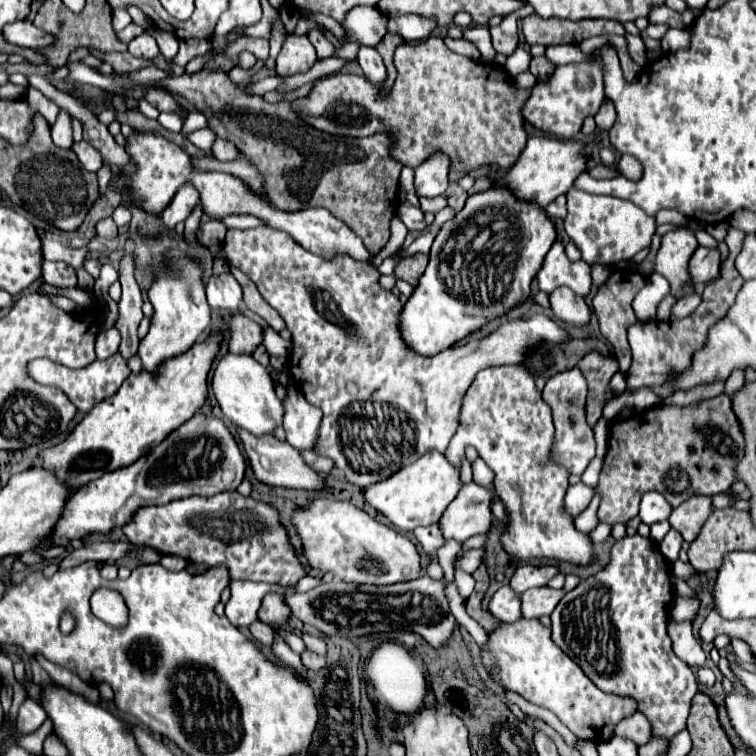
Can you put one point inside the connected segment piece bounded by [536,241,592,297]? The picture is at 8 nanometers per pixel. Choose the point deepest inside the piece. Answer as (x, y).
(558, 270)

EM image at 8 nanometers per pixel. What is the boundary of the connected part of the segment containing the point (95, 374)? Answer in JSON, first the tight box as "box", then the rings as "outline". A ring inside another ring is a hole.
{"box":[26,351,130,413],"outline":[[[116,351],[110,359],[104,359],[104,361],[102,359],[94,359],[90,365],[86,365],[82,369],[70,369],[70,367],[66,367],[62,363],[54,363],[50,359],[34,359],[26,367],[26,371],[28,371],[28,377],[32,377],[34,381],[38,381],[42,385],[52,385],[52,387],[62,389],[66,393],[66,397],[84,413],[94,409],[94,405],[98,405],[106,397],[114,395],[118,391],[118,387],[130,375],[130,369],[128,369],[124,357],[120,355],[120,351]]]}

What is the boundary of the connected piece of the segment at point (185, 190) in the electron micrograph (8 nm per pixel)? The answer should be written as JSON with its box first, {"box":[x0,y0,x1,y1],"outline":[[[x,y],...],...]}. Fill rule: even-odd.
{"box":[162,183,200,229],"outline":[[[186,183],[174,195],[170,205],[162,213],[162,221],[166,227],[174,229],[180,221],[186,221],[186,217],[198,207],[200,203],[199,193],[191,184]]]}

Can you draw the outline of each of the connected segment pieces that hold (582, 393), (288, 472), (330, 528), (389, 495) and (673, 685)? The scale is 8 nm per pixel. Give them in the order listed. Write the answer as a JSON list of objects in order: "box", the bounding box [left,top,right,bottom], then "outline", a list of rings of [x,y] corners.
[{"box":[542,367,596,475],"outline":[[[578,367],[568,369],[566,373],[558,373],[546,381],[546,387],[542,391],[544,401],[552,409],[554,417],[554,445],[550,449],[550,455],[558,465],[562,465],[568,473],[572,475],[582,475],[588,463],[596,455],[596,443],[594,443],[594,433],[592,427],[586,423],[584,417],[584,403],[586,403],[586,379],[582,377],[582,371]]]},{"box":[236,427,324,489],"outline":[[[236,427],[236,431],[238,431],[238,437],[240,437],[240,441],[244,445],[244,451],[246,451],[246,457],[250,461],[250,467],[252,467],[258,481],[268,483],[268,485],[302,487],[302,489],[322,489],[324,487],[324,479],[302,461],[298,449],[290,447],[284,441],[278,441],[274,435],[254,437],[252,433],[246,433],[244,429],[238,429],[238,427]]]},{"box":[294,497,422,585],"outline":[[[332,497],[314,499],[310,507],[296,513],[294,525],[302,535],[304,557],[310,567],[318,569],[318,575],[330,571],[336,579],[354,585],[392,585],[400,581],[414,581],[422,575],[416,545],[392,527],[378,523],[350,501]]]},{"box":[364,451,460,531],"outline":[[[428,451],[416,463],[402,467],[386,481],[378,481],[366,487],[364,497],[368,505],[388,517],[400,531],[414,531],[418,525],[432,525],[434,521],[438,521],[444,509],[460,491],[460,485],[460,473],[446,461],[446,457],[438,451]]]},{"box":[550,535,698,739],"outline":[[[634,535],[616,541],[610,551],[608,565],[568,591],[560,599],[556,611],[550,615],[552,641],[566,655],[570,655],[570,659],[582,667],[584,675],[602,691],[634,697],[638,701],[638,711],[650,719],[652,733],[664,739],[672,739],[678,731],[686,729],[690,701],[698,691],[696,675],[684,661],[676,657],[666,631],[672,601],[674,589],[670,583],[670,561],[666,563],[666,557],[662,557],[654,541],[642,535]]]}]

